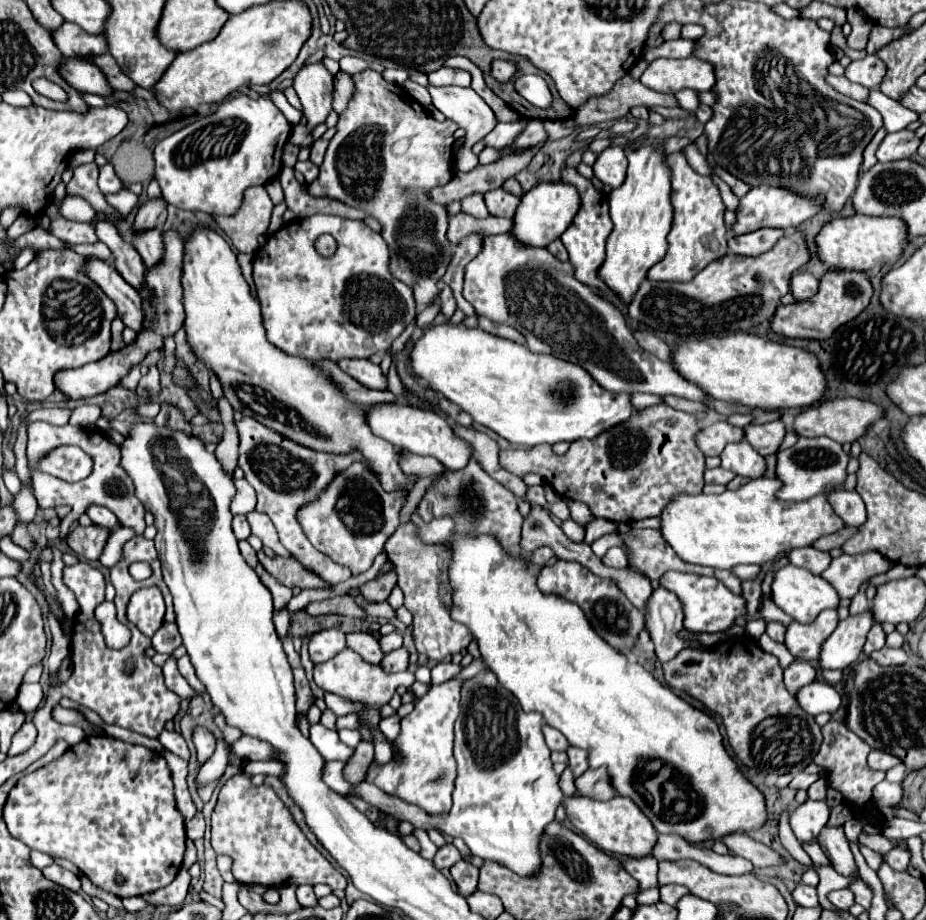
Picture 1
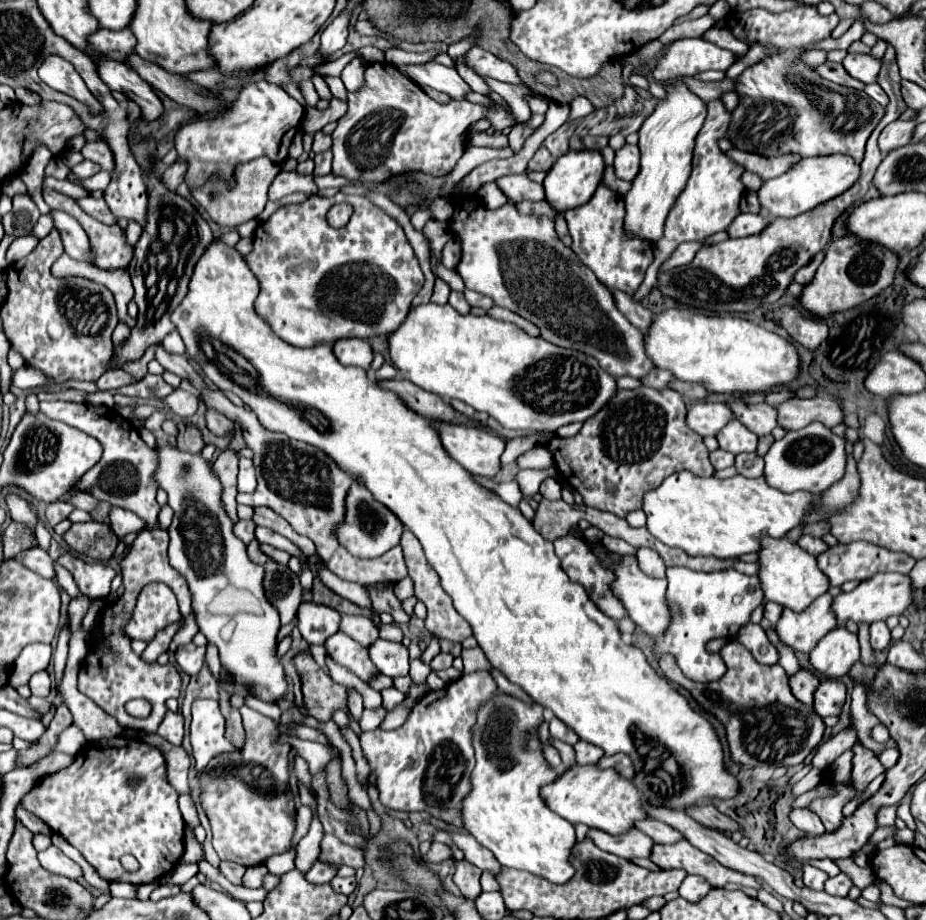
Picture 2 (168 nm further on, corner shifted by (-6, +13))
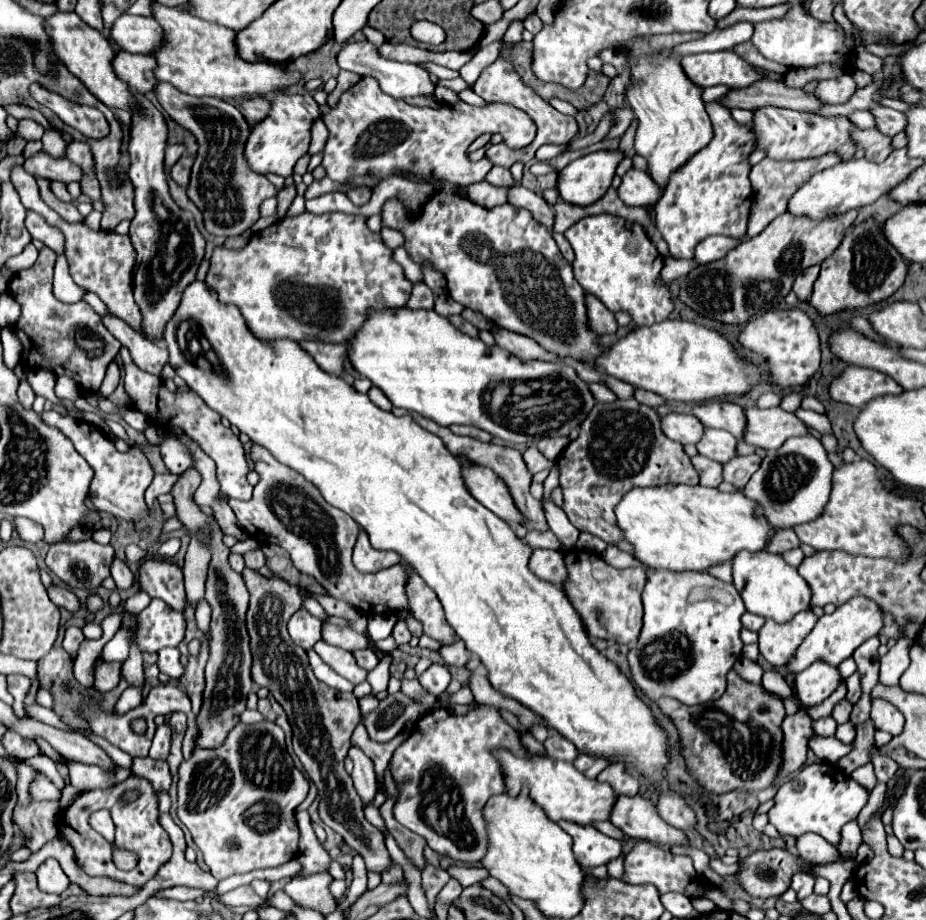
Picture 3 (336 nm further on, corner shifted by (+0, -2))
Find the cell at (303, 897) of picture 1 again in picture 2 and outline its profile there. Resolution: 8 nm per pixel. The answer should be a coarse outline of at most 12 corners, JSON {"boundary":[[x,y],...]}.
{"boundary":[[314,861],[306,879],[312,883],[328,883],[336,877],[336,865]]}

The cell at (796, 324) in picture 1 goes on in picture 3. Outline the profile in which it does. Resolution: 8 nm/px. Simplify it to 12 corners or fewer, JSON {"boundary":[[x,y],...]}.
{"boundary":[[878,222],[854,226],[822,262],[820,316],[890,298],[908,264]]}

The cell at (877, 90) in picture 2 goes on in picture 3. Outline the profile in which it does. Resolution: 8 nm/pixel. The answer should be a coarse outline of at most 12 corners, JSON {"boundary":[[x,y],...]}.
{"boundary":[[870,110],[850,114],[858,128],[876,128]]}

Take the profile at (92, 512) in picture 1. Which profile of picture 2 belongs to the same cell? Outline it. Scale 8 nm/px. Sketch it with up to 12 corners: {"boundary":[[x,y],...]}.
{"boundary":[[112,507],[110,519],[118,539],[138,533],[146,523],[132,511]]}

